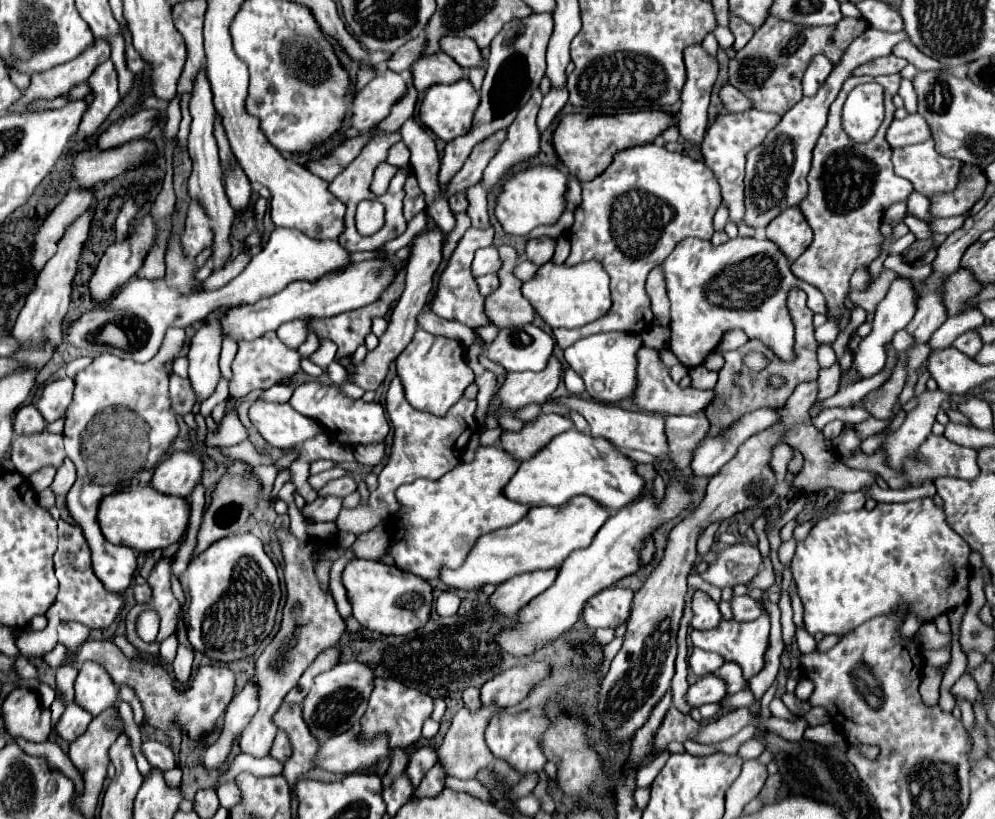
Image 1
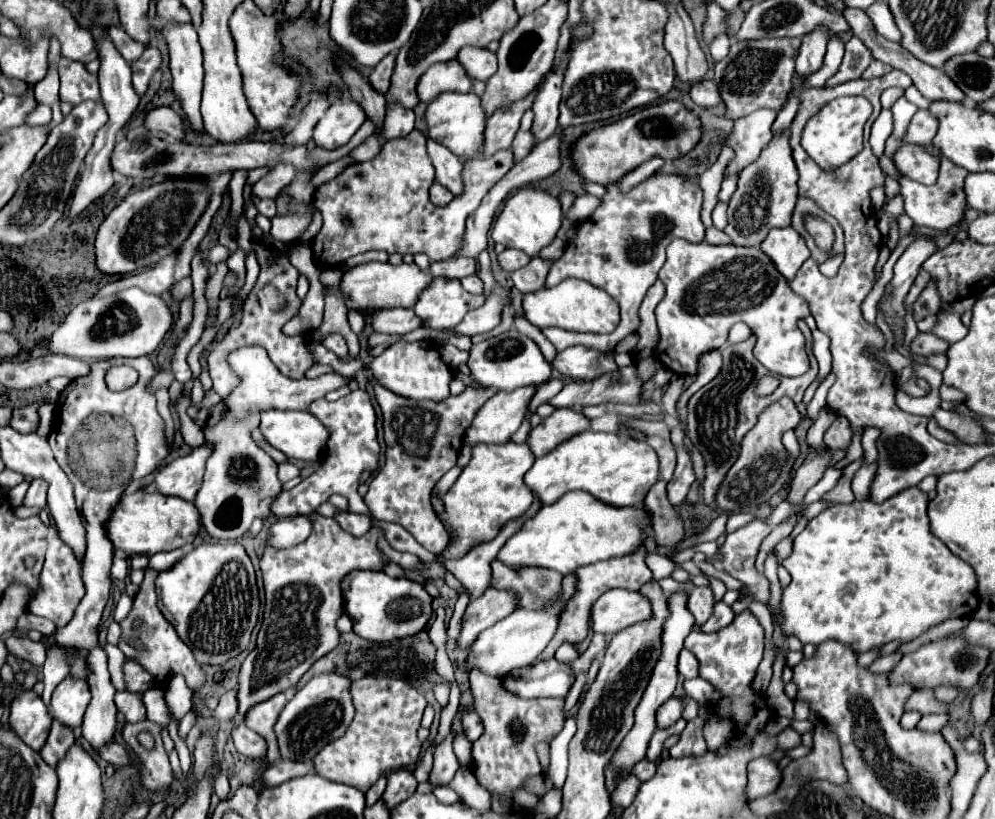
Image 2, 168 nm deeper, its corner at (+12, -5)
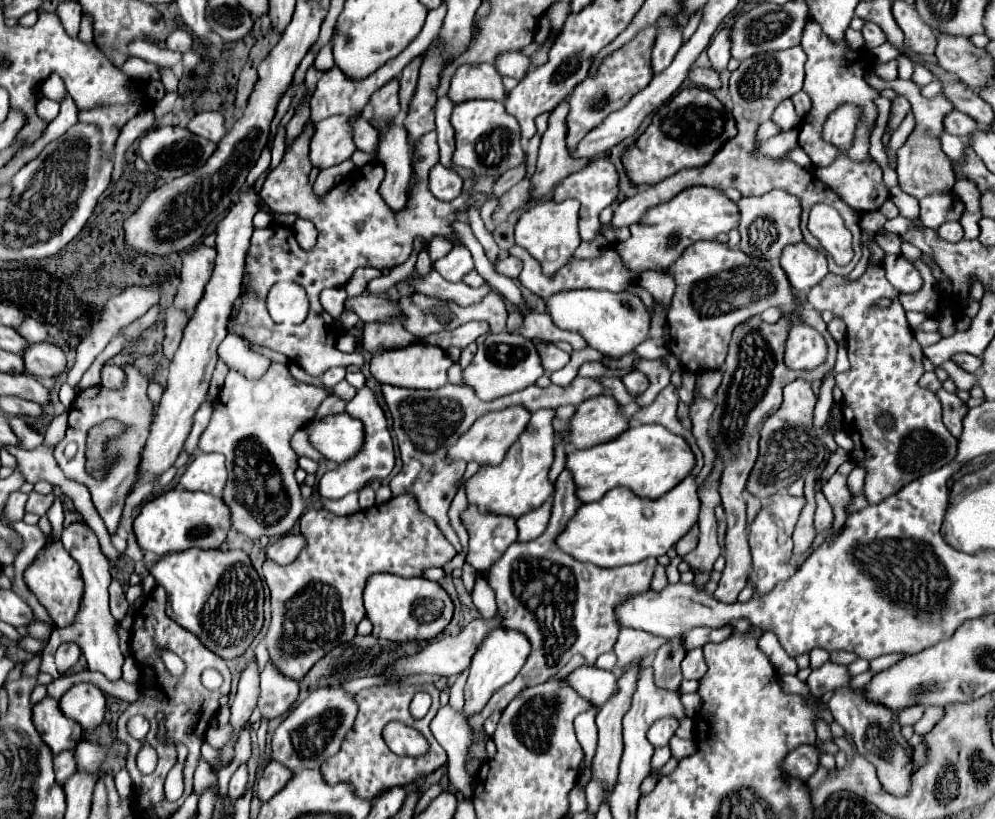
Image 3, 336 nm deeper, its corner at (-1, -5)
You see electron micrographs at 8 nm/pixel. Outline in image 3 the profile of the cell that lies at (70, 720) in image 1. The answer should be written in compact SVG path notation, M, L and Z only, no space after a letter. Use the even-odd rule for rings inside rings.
M66 749L54 757L54 771L56 771L56 781L62 785L76 769L76 757L74 749Z

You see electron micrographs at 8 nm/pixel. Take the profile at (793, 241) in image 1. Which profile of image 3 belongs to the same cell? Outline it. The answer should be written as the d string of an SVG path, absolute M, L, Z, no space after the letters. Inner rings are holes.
M804 241L786 245L780 257L780 265L786 269L786 275L790 277L790 283L796 291L810 291L828 273L824 253L812 249Z

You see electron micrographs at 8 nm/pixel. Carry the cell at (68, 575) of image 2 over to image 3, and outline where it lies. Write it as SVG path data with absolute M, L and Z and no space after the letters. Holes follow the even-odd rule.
M60 541L40 551L36 561L26 569L24 581L46 607L48 615L56 621L56 627L66 627L70 621L74 621L74 613L78 613L78 605L82 601L82 575L78 573L78 563L74 557L70 557L70 553L66 553Z

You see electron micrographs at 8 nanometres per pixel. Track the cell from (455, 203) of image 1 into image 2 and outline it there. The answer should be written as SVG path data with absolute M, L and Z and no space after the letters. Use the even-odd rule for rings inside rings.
M433 181L433 185L429 187L429 197L433 205L447 205L453 199L453 193L447 187L443 187L441 183Z

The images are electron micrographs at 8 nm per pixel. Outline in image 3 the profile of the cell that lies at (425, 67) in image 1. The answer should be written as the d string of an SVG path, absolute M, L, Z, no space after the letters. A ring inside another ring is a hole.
M490 63L482 65L462 65L456 69L450 81L450 101L462 103L468 99L504 99L502 77Z

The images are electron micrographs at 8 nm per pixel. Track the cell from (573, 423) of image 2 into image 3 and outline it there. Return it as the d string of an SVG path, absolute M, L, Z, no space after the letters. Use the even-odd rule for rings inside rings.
M600 395L578 405L568 429L558 439L564 439L572 449L588 449L606 443L628 429L628 419L618 413L618 403L610 395Z

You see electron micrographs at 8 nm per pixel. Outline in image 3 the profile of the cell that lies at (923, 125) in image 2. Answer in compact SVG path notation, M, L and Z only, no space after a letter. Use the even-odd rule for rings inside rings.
M954 109L954 113L946 115L946 121L944 121L944 133L958 135L958 137L966 137L976 127L978 127L978 123L972 121L972 117L968 117L966 113L960 113L956 109Z

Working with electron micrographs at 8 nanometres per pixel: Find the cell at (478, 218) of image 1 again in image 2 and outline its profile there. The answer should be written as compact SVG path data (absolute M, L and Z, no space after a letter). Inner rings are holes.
M427 139L427 153L435 167L435 181L445 185L453 195L461 193L461 161L441 143Z

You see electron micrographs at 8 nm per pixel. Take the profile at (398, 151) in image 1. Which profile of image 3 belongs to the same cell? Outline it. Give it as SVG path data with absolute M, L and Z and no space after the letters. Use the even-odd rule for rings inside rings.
M358 117L358 121L354 123L354 143L356 143L356 149L368 153L368 155L376 155L378 153L378 131L364 119L364 117Z

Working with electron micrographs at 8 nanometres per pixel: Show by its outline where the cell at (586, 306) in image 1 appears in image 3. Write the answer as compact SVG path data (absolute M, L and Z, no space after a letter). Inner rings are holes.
M572 289L554 293L546 299L546 309L554 321L554 325L562 329L570 329L580 333L590 347L610 355L622 357L628 351L634 351L648 337L650 317L646 313L644 303L628 291L610 293L610 291L594 291L594 289Z

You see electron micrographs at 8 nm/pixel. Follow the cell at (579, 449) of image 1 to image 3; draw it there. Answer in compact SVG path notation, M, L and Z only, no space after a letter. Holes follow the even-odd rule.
M636 425L636 427L626 429L612 441L600 443L590 449L568 451L568 457L566 457L566 469L570 469L570 473L574 473L576 493L582 503L598 501L612 487L626 487L642 499L658 499L664 493L668 493L674 485L678 485L686 475L690 475L692 467L694 467L694 455L690 451L688 443L682 437L666 431L662 425Z

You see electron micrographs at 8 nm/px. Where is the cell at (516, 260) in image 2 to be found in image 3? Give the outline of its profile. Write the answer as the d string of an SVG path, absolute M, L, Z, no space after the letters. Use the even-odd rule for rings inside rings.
M510 255L510 257L506 257L506 259L502 259L502 261L498 263L496 271L502 273L502 275L506 275L506 277L516 279L516 277L520 275L520 271L522 271L522 261L518 261L518 257L512 257L512 255Z

